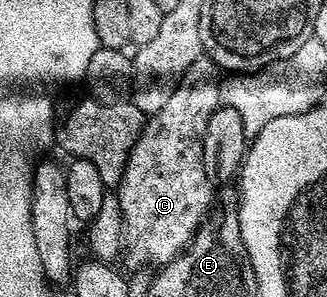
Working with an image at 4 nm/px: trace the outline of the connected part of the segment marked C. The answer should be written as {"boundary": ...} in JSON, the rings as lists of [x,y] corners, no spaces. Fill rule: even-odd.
{"boundary":[[[205,55],[198,57],[196,63],[188,67],[168,103],[164,103],[164,107],[160,107],[160,111],[153,114],[144,125],[142,134],[130,151],[122,184],[116,189],[126,225],[132,225],[140,239],[150,240],[148,249],[154,249],[156,255],[164,259],[164,265],[174,260],[189,245],[216,205],[215,182],[210,180],[208,171],[204,171],[204,131],[210,116],[220,108],[222,90],[219,78],[214,78],[219,73],[218,66]]]}

